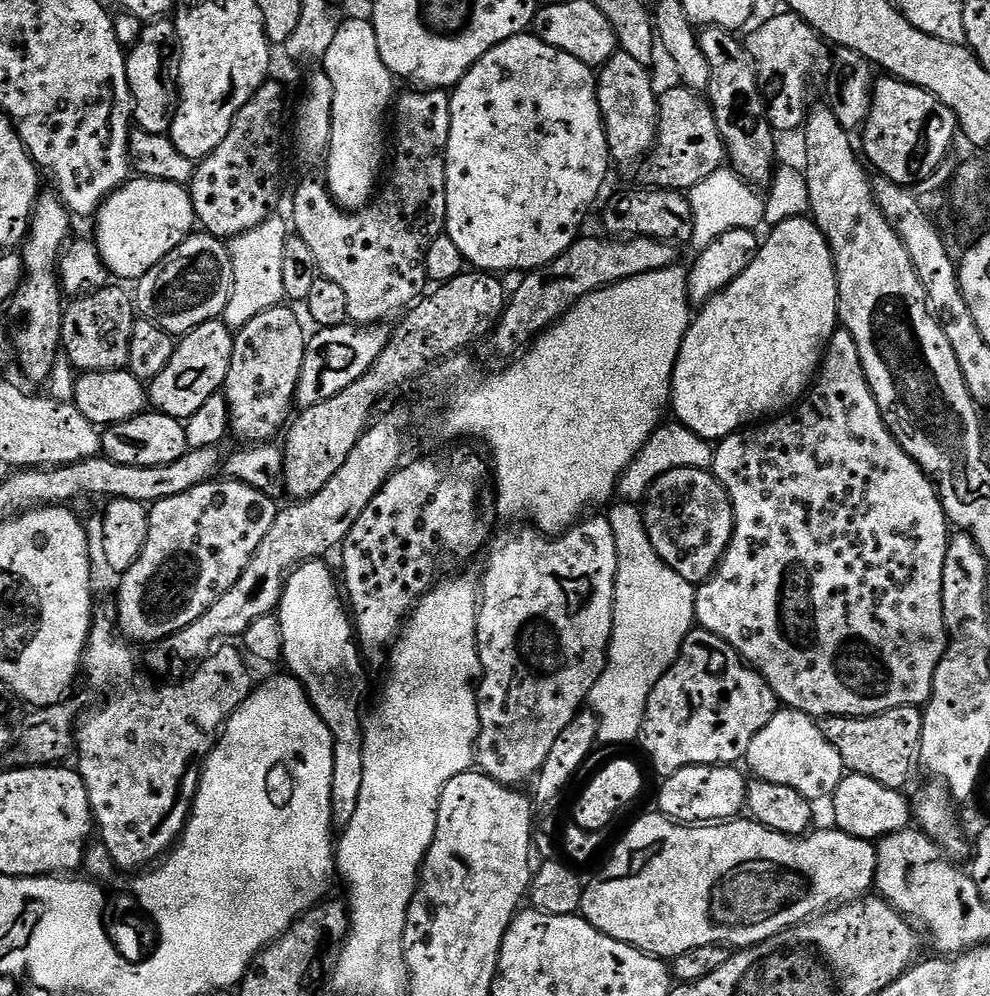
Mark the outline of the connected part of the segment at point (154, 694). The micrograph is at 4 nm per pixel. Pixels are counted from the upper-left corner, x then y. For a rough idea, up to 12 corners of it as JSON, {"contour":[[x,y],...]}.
{"contour":[[100,615],[74,748],[117,869],[180,839],[254,687],[217,647],[156,688]]}

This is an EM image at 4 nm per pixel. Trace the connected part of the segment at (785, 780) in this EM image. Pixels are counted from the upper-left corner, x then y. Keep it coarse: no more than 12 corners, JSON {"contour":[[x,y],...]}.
{"contour":[[785,707],[754,734],[755,779],[827,801],[846,775],[819,723]]}

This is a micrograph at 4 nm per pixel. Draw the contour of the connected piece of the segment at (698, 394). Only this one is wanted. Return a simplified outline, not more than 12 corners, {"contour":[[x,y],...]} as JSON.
{"contour":[[807,215],[695,313],[675,419],[719,442],[784,414],[838,331]]}

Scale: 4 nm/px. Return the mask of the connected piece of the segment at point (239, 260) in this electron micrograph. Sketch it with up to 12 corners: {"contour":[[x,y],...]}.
{"contour":[[285,221],[231,237],[233,330],[285,299]]}

